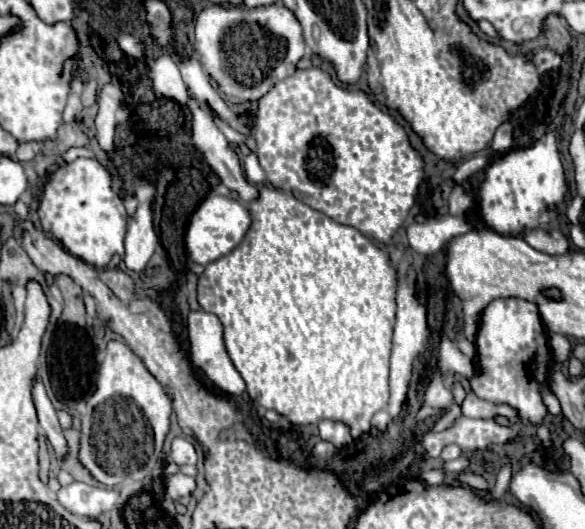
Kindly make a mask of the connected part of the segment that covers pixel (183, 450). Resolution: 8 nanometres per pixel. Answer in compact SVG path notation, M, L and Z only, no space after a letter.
M174 438L172 442L172 452L170 452L172 460L176 464L196 464L198 460L198 454L196 454L196 448L192 442L188 442L186 438Z

